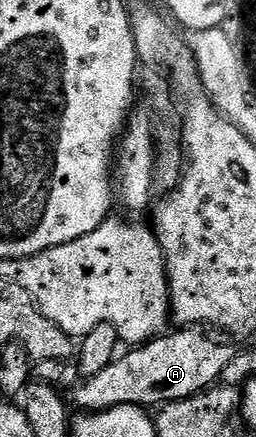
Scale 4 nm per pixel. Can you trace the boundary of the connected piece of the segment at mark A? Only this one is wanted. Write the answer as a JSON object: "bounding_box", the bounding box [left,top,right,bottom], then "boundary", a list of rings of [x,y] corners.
{"bounding_box":[74,328,235,413],"boundary":[[[180,328],[129,349],[126,356],[117,357],[100,373],[87,377],[74,389],[74,402],[79,411],[96,413],[116,405],[136,405],[145,408],[182,401],[213,387],[234,355],[235,349],[220,344],[198,328]]]}

